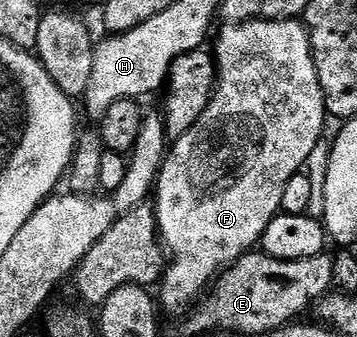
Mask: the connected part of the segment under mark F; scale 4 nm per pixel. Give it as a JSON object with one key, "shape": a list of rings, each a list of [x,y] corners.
{"shape":[[[278,18],[276,20],[254,20],[252,22],[239,22],[222,25],[221,35],[217,38],[215,61],[217,63],[217,84],[213,87],[213,99],[207,104],[203,116],[183,137],[172,143],[171,149],[166,153],[161,163],[161,173],[155,183],[155,211],[157,215],[157,233],[164,249],[177,259],[170,261],[165,268],[165,275],[161,277],[159,291],[159,306],[162,311],[180,315],[186,308],[192,307],[212,287],[215,279],[224,274],[234,262],[245,254],[250,253],[260,243],[265,234],[267,224],[282,213],[283,192],[287,192],[287,184],[291,176],[302,173],[306,169],[306,162],[315,146],[319,144],[325,133],[325,97],[319,84],[319,76],[315,72],[315,60],[309,43],[309,32],[300,21],[291,18]]]}

